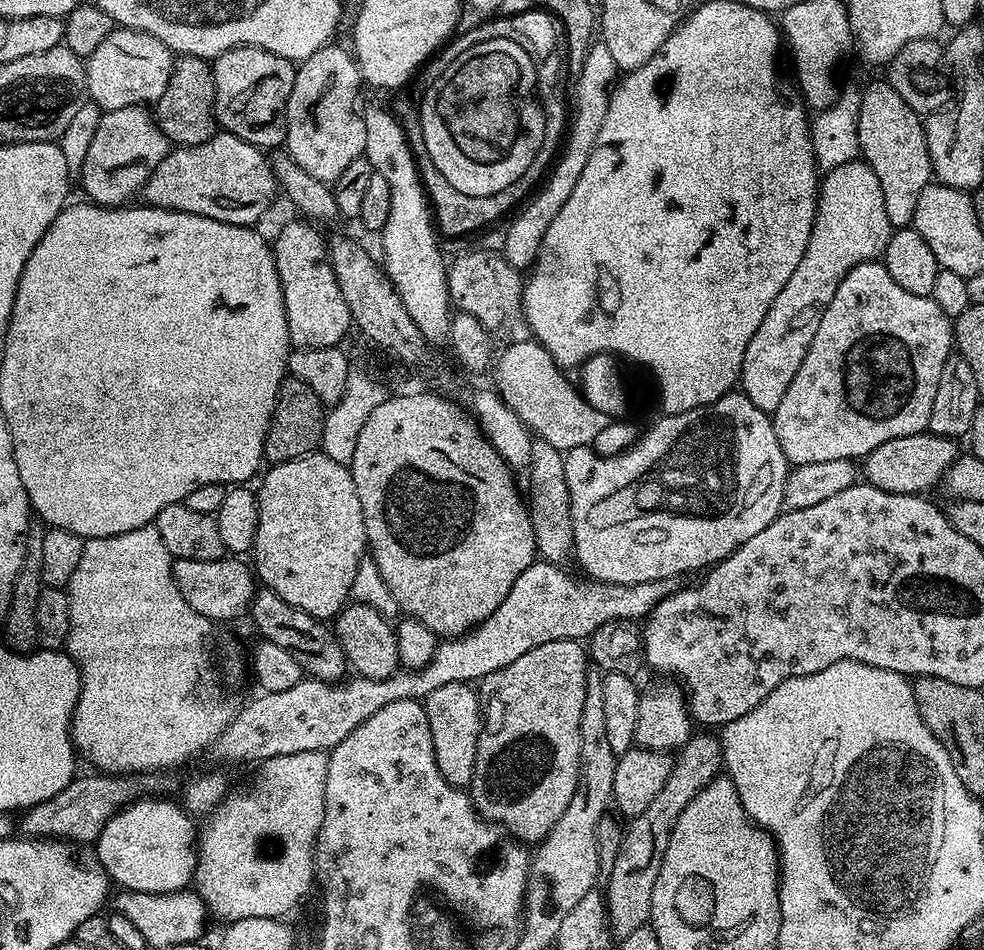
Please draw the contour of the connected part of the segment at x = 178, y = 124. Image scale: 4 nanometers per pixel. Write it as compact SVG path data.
M177 55L170 80L166 82L166 90L162 90L162 98L158 98L154 105L156 124L162 134L166 134L169 145L193 148L216 135L218 125L214 110L215 101L211 63L200 56Z

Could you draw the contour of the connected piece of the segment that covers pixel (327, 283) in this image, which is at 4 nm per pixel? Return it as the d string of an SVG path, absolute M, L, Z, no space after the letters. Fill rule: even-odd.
M295 218L280 228L276 236L276 244L271 245L276 257L276 269L280 285L284 291L286 306L286 322L288 338L296 348L334 348L343 345L344 335L353 327L352 315L346 306L346 298L342 298L342 290L338 290L338 282L334 278L332 263L328 261L328 250L325 237L320 237L319 227L313 226L307 219Z

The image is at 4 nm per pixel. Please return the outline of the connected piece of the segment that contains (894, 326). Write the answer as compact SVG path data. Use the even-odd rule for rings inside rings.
M867 260L865 264L854 266L842 278L838 290L834 290L834 298L830 298L830 306L822 314L822 322L818 322L818 331L814 333L814 342L810 342L810 350L806 350L806 358L802 358L802 366L798 366L798 374L794 374L794 382L790 382L790 390L782 394L782 402L778 402L775 412L771 413L772 425L778 434L778 446L782 446L782 454L786 454L789 465L809 464L810 462L834 462L835 460L859 461L869 456L882 442L890 442L890 438L902 438L906 434L918 434L925 431L930 418L930 406L934 406L934 394L938 394L938 382L942 378L942 366L946 366L948 357L954 352L954 324L947 314L934 302L931 296L919 296L902 290L894 278L890 278L890 270L886 270L883 262Z

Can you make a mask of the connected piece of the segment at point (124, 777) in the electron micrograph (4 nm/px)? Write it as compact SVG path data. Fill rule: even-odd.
M136 774L77 775L54 798L27 809L18 822L18 832L24 838L51 838L71 842L73 845L91 845L100 836L110 817L121 808L141 799L141 777Z

